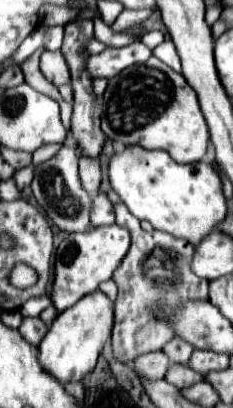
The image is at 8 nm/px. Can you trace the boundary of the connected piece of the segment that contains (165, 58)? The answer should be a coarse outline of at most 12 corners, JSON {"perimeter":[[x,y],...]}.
{"perimeter":[[162,42],[154,56],[170,68],[180,68],[172,42]]}

